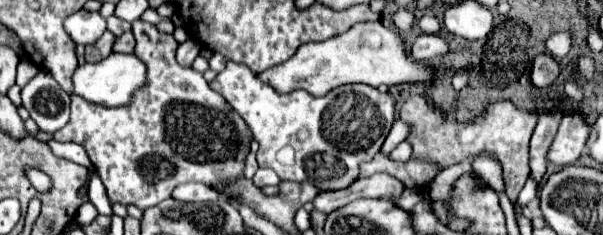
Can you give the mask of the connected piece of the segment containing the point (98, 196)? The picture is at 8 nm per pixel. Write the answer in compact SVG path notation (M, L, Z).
M93 165L88 168L88 173L91 175L88 186L90 202L98 208L100 214L112 216L112 214L114 214L114 212L112 212L112 206L110 206L110 202L108 202L108 196L106 196L106 192L104 192L104 186L102 186L102 182L100 182L100 178L98 178Z

